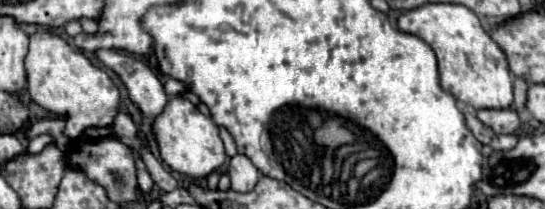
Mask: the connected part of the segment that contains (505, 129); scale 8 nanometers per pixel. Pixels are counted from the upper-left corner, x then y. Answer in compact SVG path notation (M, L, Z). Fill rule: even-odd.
M480 109L478 119L492 127L496 133L516 133L520 127L520 115L512 109Z

